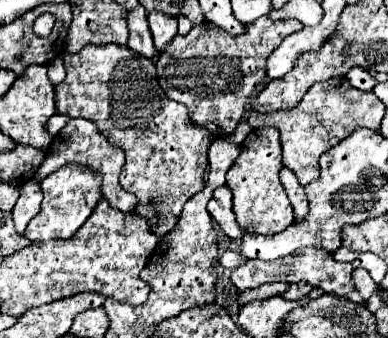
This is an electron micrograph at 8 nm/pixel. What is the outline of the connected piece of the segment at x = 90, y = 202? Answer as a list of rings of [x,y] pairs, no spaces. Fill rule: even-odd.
[[[64,166],[54,174],[46,176],[42,182],[42,208],[30,220],[24,236],[28,240],[52,240],[52,238],[70,238],[78,232],[78,228],[88,220],[96,204],[102,200],[100,194],[100,174],[86,170],[82,166]]]

